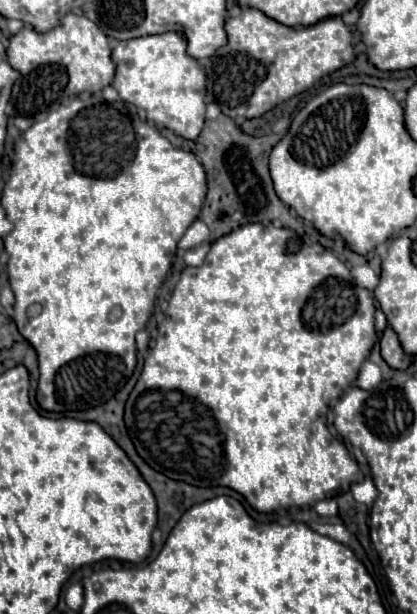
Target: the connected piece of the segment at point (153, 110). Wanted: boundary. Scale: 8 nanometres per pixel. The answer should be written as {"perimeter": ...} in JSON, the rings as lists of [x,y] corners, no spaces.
{"perimeter":[[[181,32],[117,42],[113,48],[113,62],[117,64],[113,88],[125,102],[143,108],[155,124],[173,130],[181,138],[195,140],[205,122],[205,72],[185,50],[187,42]]]}

